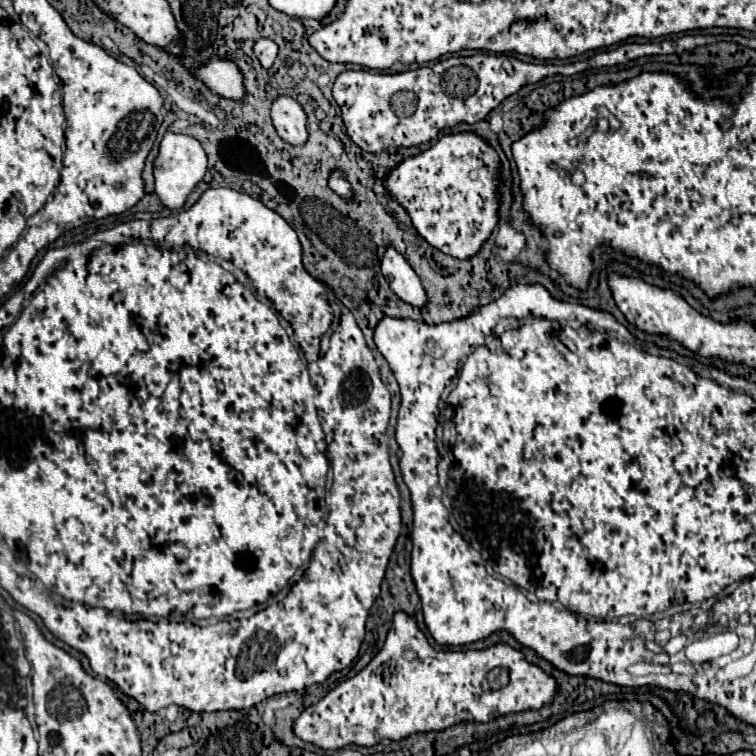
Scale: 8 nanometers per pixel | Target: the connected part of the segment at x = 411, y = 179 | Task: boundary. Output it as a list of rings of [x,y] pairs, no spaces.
[[[456,133],[416,157],[404,159],[384,181],[386,189],[406,207],[416,231],[436,249],[466,259],[474,255],[496,227],[496,187],[500,159],[474,133]]]

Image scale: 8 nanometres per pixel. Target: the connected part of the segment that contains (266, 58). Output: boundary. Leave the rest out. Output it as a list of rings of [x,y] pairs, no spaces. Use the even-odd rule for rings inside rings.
[[[258,39],[254,43],[254,55],[258,57],[258,61],[262,63],[264,69],[270,69],[278,55],[278,45],[272,39]]]

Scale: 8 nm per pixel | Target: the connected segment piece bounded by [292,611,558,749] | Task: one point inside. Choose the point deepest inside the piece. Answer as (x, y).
(391, 698)

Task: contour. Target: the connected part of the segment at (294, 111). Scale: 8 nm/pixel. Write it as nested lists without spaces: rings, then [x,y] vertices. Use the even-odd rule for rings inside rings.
[[[278,95],[270,111],[276,133],[290,145],[302,145],[308,139],[306,113],[290,95]]]

